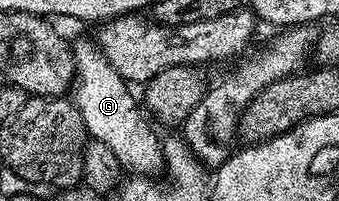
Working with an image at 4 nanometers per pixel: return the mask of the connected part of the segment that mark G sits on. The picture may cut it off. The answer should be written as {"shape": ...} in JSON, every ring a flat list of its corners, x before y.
{"shape":[[79,39,76,43,74,41,73,52,75,78,73,102,85,121,88,136,97,142,104,142,113,149,120,166,131,170,128,172,143,177,158,176,165,167,163,145,160,136,155,136,147,124,148,116,136,92,135,95,131,92,134,90,127,80,121,77,121,73,117,73,117,69,113,69,111,62,103,56,102,51,92,40,91,43,87,39]]}

